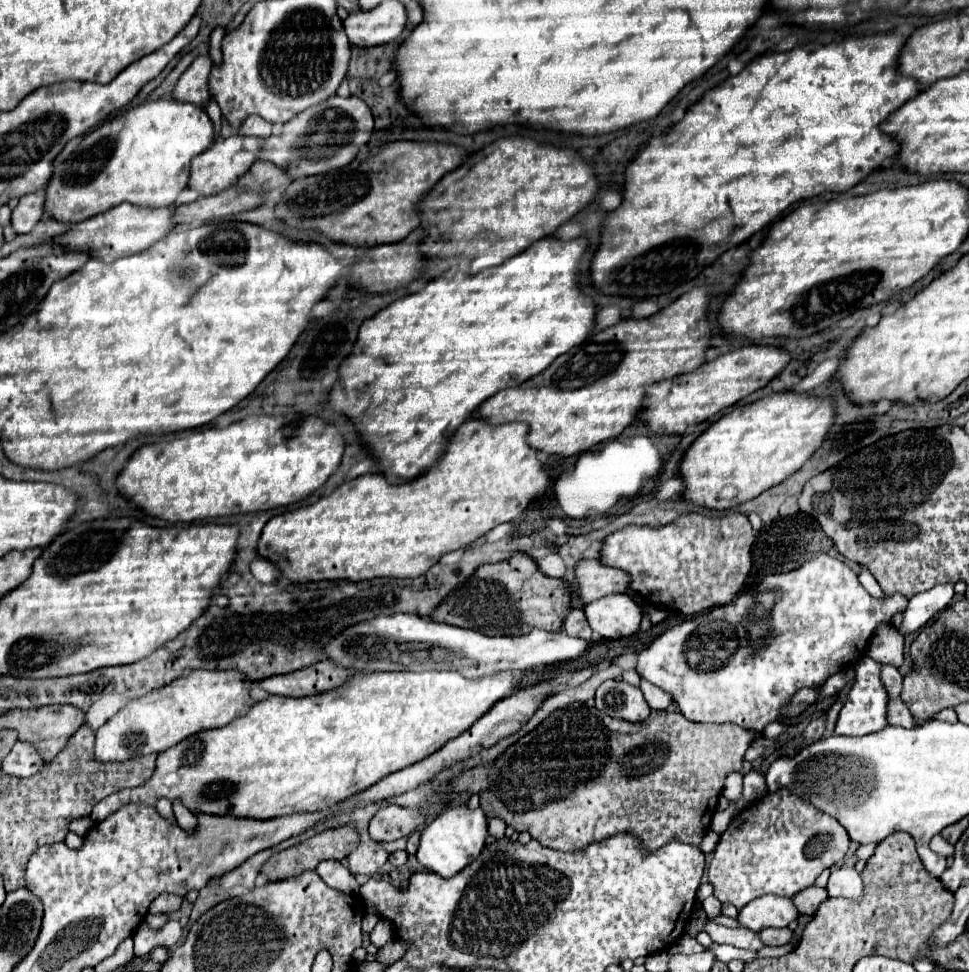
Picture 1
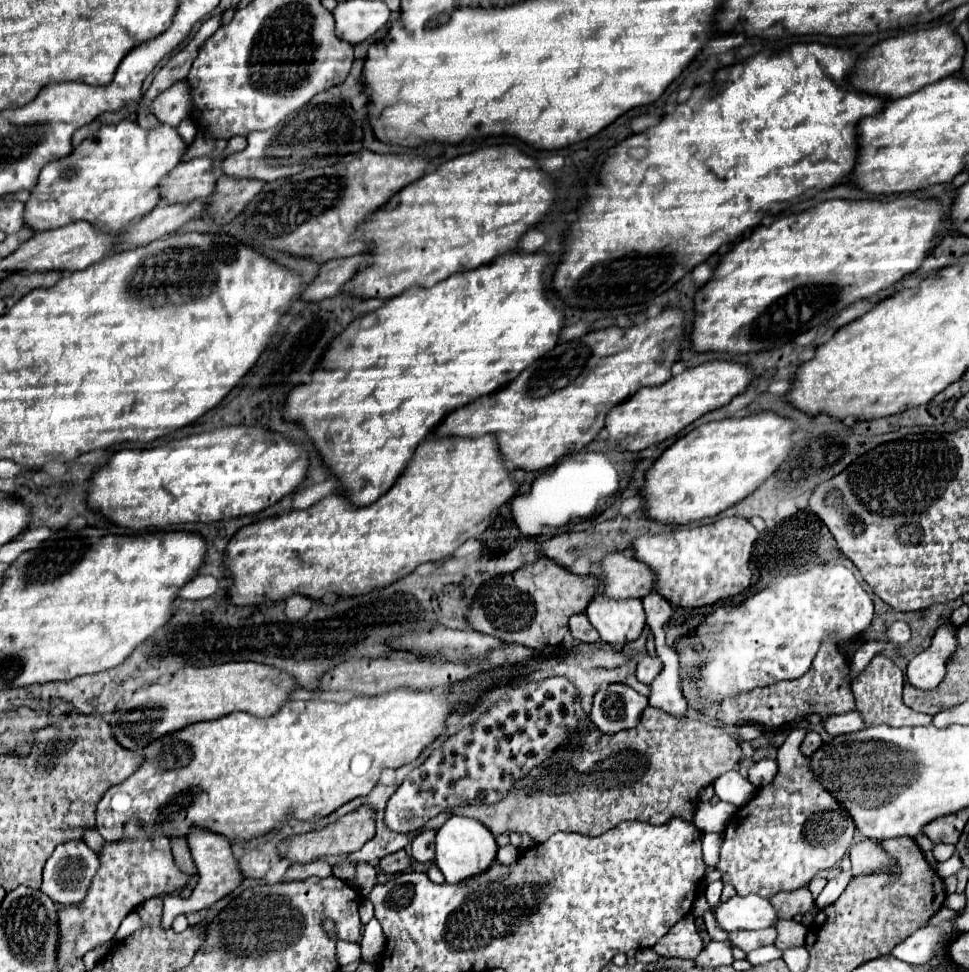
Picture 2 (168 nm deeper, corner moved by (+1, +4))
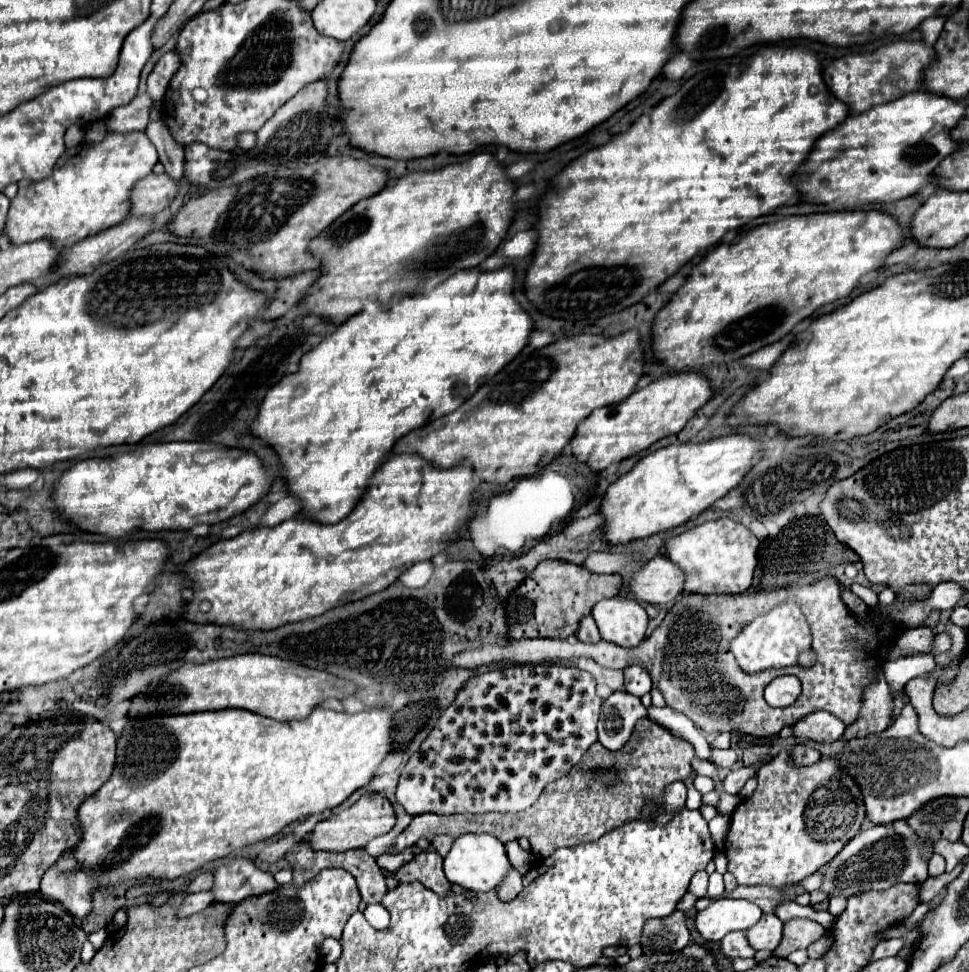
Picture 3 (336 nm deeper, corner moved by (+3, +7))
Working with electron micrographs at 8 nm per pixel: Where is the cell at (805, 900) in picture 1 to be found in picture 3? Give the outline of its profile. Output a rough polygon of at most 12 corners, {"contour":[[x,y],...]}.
{"contour":[[739,885],[725,897],[753,901],[773,913],[783,901],[775,887]]}

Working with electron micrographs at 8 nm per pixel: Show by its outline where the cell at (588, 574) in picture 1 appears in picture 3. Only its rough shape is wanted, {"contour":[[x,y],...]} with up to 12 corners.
{"contour":[[657,555],[633,575],[637,601],[671,603],[685,573]]}

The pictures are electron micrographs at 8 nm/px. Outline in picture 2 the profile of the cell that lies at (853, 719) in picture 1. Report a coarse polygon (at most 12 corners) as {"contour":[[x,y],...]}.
{"contour":[[857,708],[835,714],[825,722],[831,736],[865,728]]}

